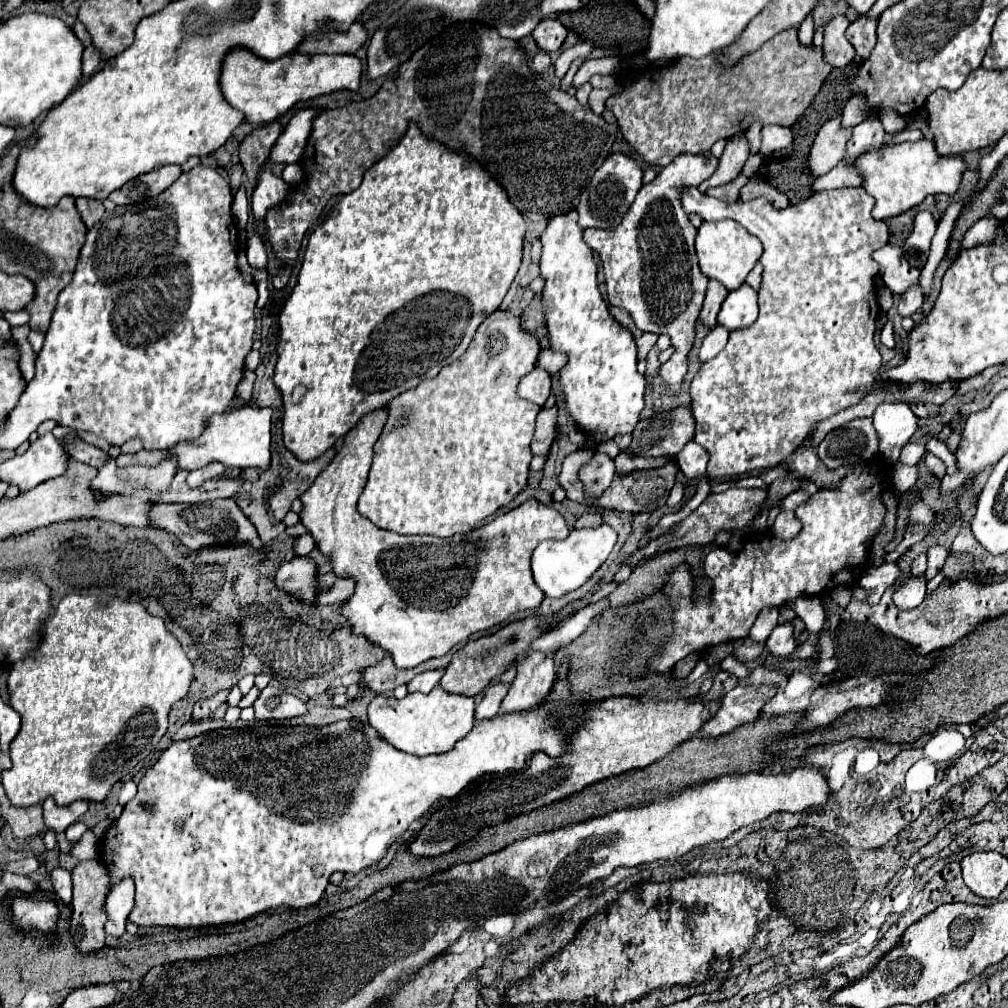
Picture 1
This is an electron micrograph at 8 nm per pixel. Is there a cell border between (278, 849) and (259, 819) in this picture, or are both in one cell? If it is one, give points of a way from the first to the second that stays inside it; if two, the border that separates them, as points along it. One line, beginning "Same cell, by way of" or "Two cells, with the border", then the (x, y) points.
Same cell, by way of (267, 834)

